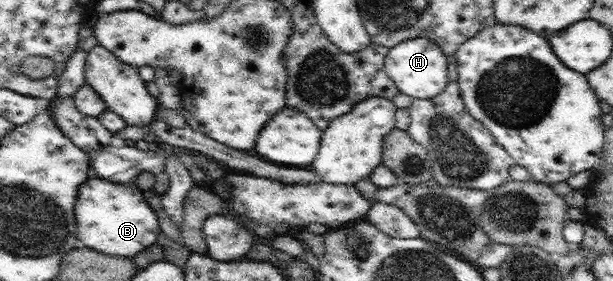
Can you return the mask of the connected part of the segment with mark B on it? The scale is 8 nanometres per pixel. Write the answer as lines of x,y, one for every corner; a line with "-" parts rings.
94,176
87,178
79,186
75,217
79,239
87,247
105,255
135,257
143,249
155,244
161,232
157,214
135,183
113,183

